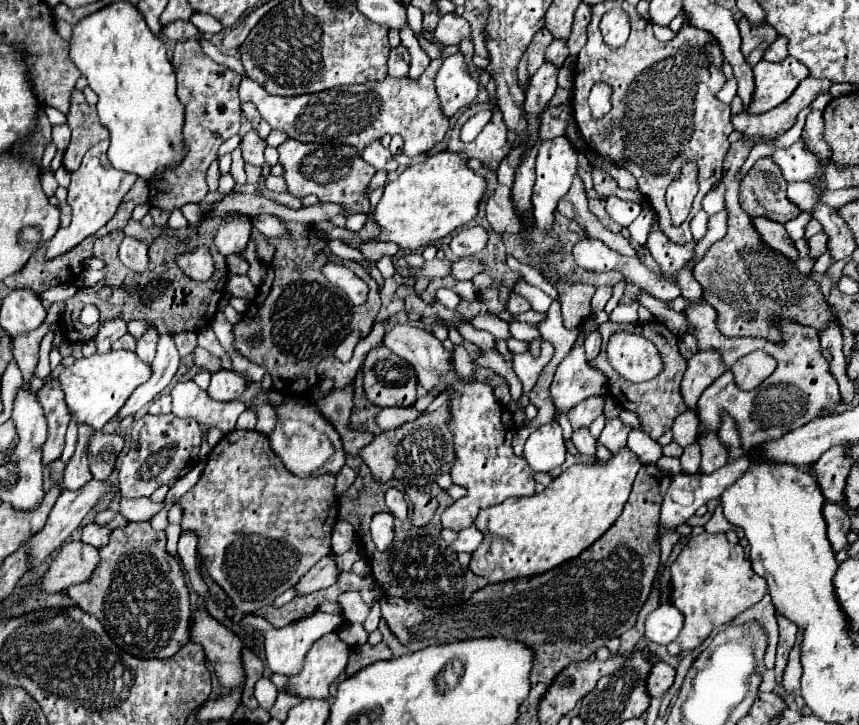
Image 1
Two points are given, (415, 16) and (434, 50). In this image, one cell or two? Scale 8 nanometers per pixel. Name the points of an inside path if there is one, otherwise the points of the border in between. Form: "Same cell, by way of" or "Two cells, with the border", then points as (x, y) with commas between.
Two cells, with the border (415, 34), (420, 34), (430, 42), (434, 41)

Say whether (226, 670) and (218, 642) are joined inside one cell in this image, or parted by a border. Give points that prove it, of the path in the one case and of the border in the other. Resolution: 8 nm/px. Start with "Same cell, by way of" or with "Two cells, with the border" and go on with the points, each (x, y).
Same cell, by way of (226, 652)

